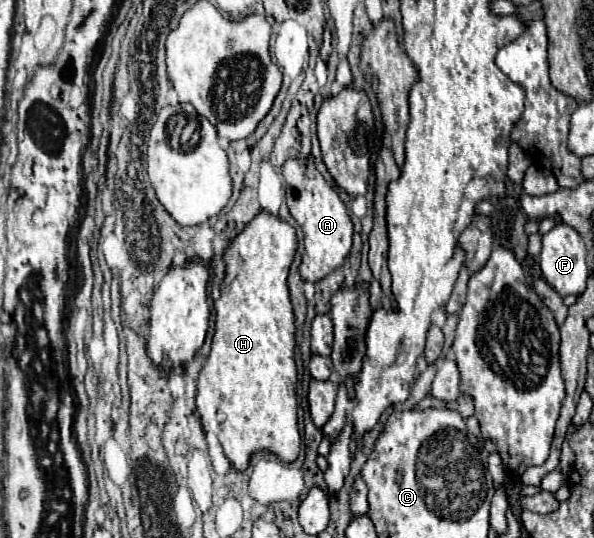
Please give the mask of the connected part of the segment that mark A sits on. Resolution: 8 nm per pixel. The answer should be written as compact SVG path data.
M288 159L282 165L282 175L286 181L286 203L290 215L304 231L306 251L302 255L300 275L308 281L320 281L336 267L340 267L350 253L354 225L348 215L348 207L342 203L340 195L324 181L312 159Z

